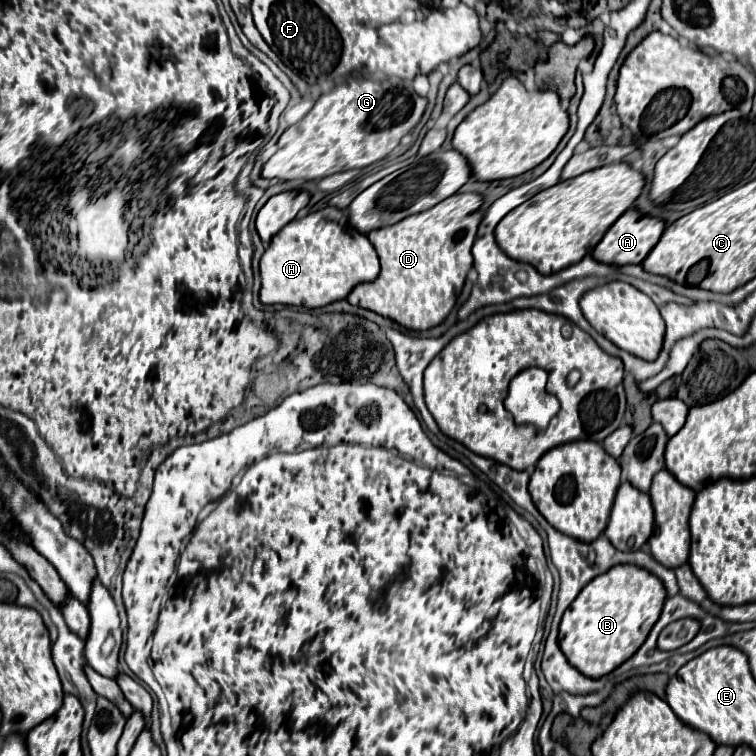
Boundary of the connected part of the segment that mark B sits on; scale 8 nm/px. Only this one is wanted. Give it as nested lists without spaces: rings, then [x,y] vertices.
[[[614,566],[614,570],[608,570],[606,574],[600,574],[590,584],[586,584],[580,596],[564,612],[558,628],[560,650],[566,654],[568,662],[584,676],[594,680],[606,676],[622,662],[626,662],[644,644],[648,632],[660,618],[664,600],[666,600],[666,590],[662,590],[662,582],[658,582],[654,574],[646,574],[644,570],[638,570],[638,566]]]

